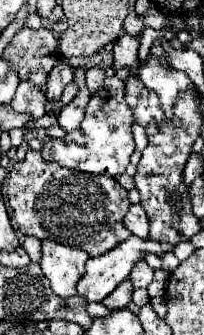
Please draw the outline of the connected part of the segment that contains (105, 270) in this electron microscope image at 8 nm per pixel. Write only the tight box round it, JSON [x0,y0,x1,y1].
[77,236,175,302]

